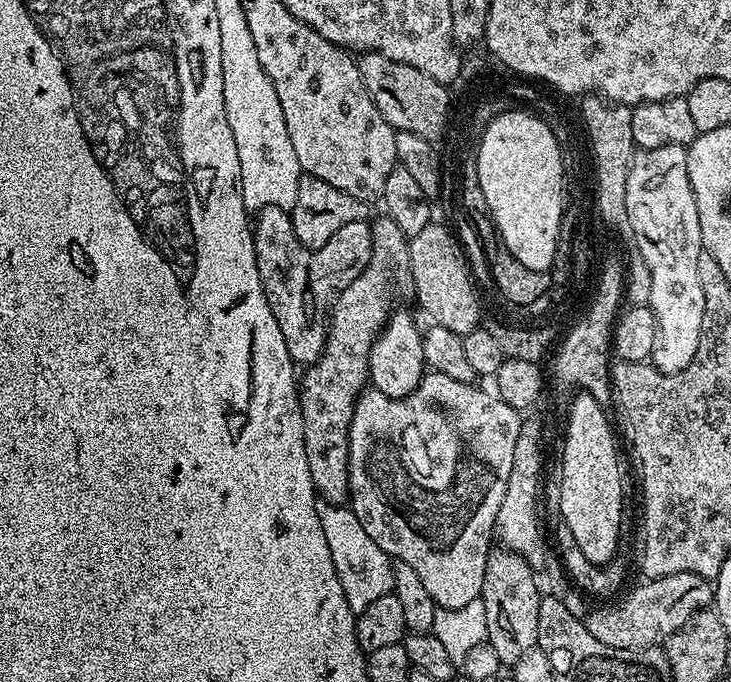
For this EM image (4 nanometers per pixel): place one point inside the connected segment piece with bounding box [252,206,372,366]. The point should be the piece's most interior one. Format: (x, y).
(300, 283)

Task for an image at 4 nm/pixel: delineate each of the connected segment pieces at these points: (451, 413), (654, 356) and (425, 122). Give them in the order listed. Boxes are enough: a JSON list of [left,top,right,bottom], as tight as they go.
[[348,371,521,610],[626,144,706,374],[358,52,450,141]]

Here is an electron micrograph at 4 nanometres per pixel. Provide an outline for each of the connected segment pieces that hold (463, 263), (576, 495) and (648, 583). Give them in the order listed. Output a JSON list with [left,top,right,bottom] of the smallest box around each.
[[408,222,482,336],[559,390,624,564],[586,572,714,648]]

